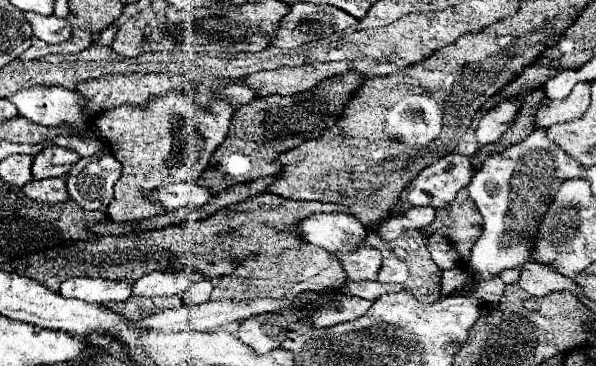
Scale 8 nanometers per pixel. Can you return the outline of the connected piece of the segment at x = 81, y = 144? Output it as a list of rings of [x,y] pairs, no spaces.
[[[77,135],[73,136],[57,136],[50,145],[58,145],[67,147],[77,151],[81,157],[89,157],[99,150],[103,149],[104,144],[96,139],[83,138]]]

